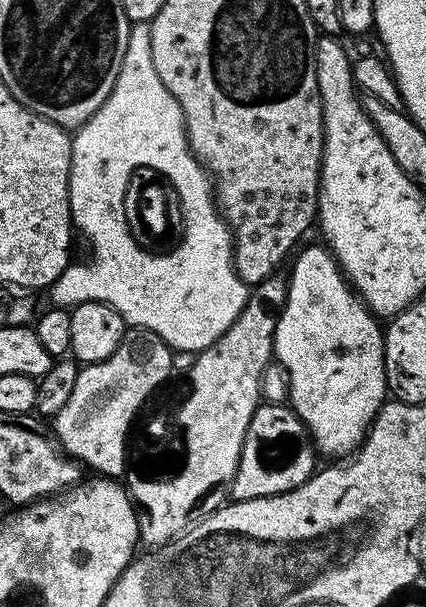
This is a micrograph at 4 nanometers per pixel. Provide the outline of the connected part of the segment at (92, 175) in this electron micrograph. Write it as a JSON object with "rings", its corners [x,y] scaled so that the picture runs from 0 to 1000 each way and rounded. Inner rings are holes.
{"rings":[[[310,40],[303,51],[303,72],[293,77],[293,97],[284,97],[284,117],[275,117],[275,137],[265,137],[265,150],[256,157],[256,163],[246,163],[246,170],[237,170],[237,176],[197,206],[174,214],[167,226],[162,328],[167,329],[167,362],[174,376],[183,382],[188,377],[204,389],[204,397],[214,402],[214,425],[207,427],[204,437],[176,437],[178,433],[167,433],[160,435],[153,446],[143,446],[138,458],[115,473],[115,484],[120,483],[117,501],[129,506],[174,506],[202,496],[246,499],[256,506],[265,506],[265,512],[282,516],[300,537],[347,542],[354,549],[366,549],[376,562],[385,562],[390,568],[399,568],[404,577],[418,578],[406,588],[406,601],[413,610],[448,610],[460,585],[474,575],[486,575],[500,565],[509,565],[509,558],[519,558],[519,552],[528,552],[528,545],[538,545],[538,539],[547,539],[547,526],[556,526],[575,506],[585,473],[556,453],[556,446],[552,445],[552,418],[547,415],[542,376],[523,362],[521,351],[514,349],[514,339],[500,316],[498,293],[491,290],[486,280],[469,272],[467,264],[451,255],[448,237],[439,232],[439,211],[430,201],[425,176],[415,170],[415,163],[406,163],[406,157],[387,143],[387,137],[378,137],[378,124],[369,124],[369,110],[359,110],[359,58],[354,56],[352,40]],[[317,278],[347,278],[350,283],[366,285],[373,292],[385,292],[401,303],[401,311],[411,316],[411,339],[401,344],[401,364],[411,372],[404,374],[401,384],[390,384],[392,344],[387,339],[371,338],[359,326],[345,325],[336,331],[336,339],[326,344],[324,328],[298,325],[298,310],[308,305],[308,290],[315,288]],[[326,357],[336,364],[354,364],[354,371],[364,377],[333,377],[326,372]]]}

